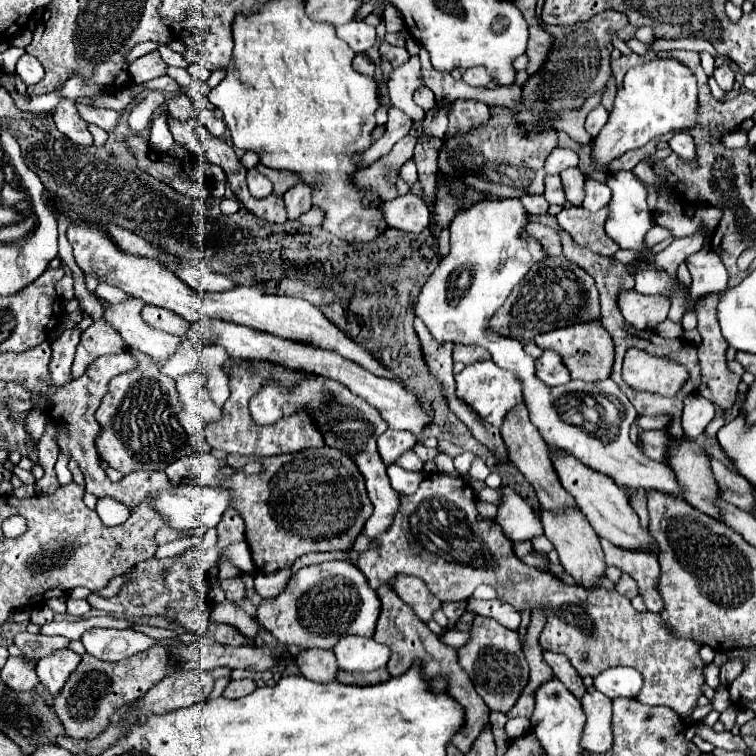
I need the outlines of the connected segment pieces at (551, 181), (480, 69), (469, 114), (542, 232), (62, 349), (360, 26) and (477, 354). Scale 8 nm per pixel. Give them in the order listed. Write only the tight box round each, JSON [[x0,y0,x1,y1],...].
[[544,176,566,204],[464,66,492,88],[446,100,490,134],[526,222,562,256],[48,328,80,386],[336,20,376,52],[454,344,490,364]]

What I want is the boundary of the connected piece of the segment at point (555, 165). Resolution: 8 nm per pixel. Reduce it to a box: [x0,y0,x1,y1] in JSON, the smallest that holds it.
[544,148,578,174]

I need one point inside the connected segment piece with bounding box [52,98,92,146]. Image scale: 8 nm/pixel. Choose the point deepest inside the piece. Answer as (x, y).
(65, 116)

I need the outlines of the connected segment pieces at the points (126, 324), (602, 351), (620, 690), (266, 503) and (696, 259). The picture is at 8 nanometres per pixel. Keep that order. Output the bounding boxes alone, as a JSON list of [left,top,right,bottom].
[[104,298,182,362],[536,320,614,382],[594,666,644,698],[166,446,372,572],[686,248,728,300]]

